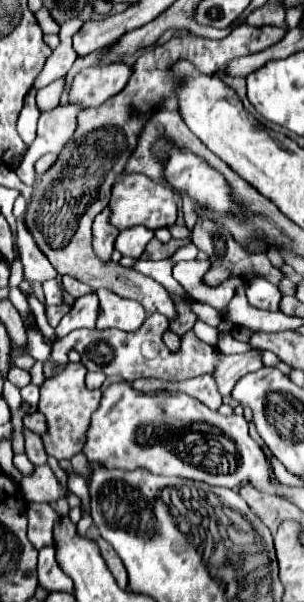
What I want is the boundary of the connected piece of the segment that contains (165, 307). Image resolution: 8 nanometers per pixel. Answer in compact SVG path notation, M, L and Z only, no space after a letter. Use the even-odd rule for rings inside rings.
M247 23L235 27L231 35L225 39L205 39L205 37L183 37L171 39L163 45L157 45L145 51L135 63L135 75L129 79L127 87L115 97L107 99L99 107L89 107L79 113L79 127L75 131L75 139L67 143L57 163L41 175L41 181L35 187L33 201L27 209L25 223L33 233L37 245L47 255L51 265L59 275L71 275L91 287L105 287L119 297L139 301L147 315L161 313L167 319L177 315L175 303L165 287L151 277L145 277L131 267L121 267L109 261L101 261L93 249L93 219L103 211L109 203L111 187L115 179L123 173L131 153L137 147L139 133L147 125L147 121L157 111L159 103L167 97L173 97L177 91L177 79L173 65L177 61L189 61L197 71L205 75L215 75L227 61L251 53L259 53L279 39L283 39L285 31L281 27L265 25L251 27Z

